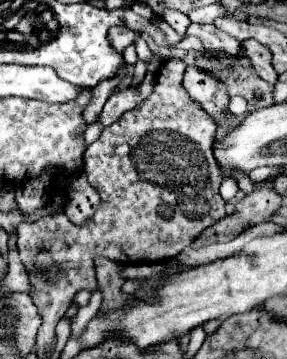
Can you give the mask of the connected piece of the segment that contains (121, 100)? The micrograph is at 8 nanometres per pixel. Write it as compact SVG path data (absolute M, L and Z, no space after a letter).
M146 73L140 85L130 85L126 89L114 91L108 97L108 101L106 101L106 105L104 105L102 113L100 113L102 127L108 127L110 121L116 121L122 113L138 107L144 99L148 99L148 95L154 89L154 83L156 83L156 73Z

